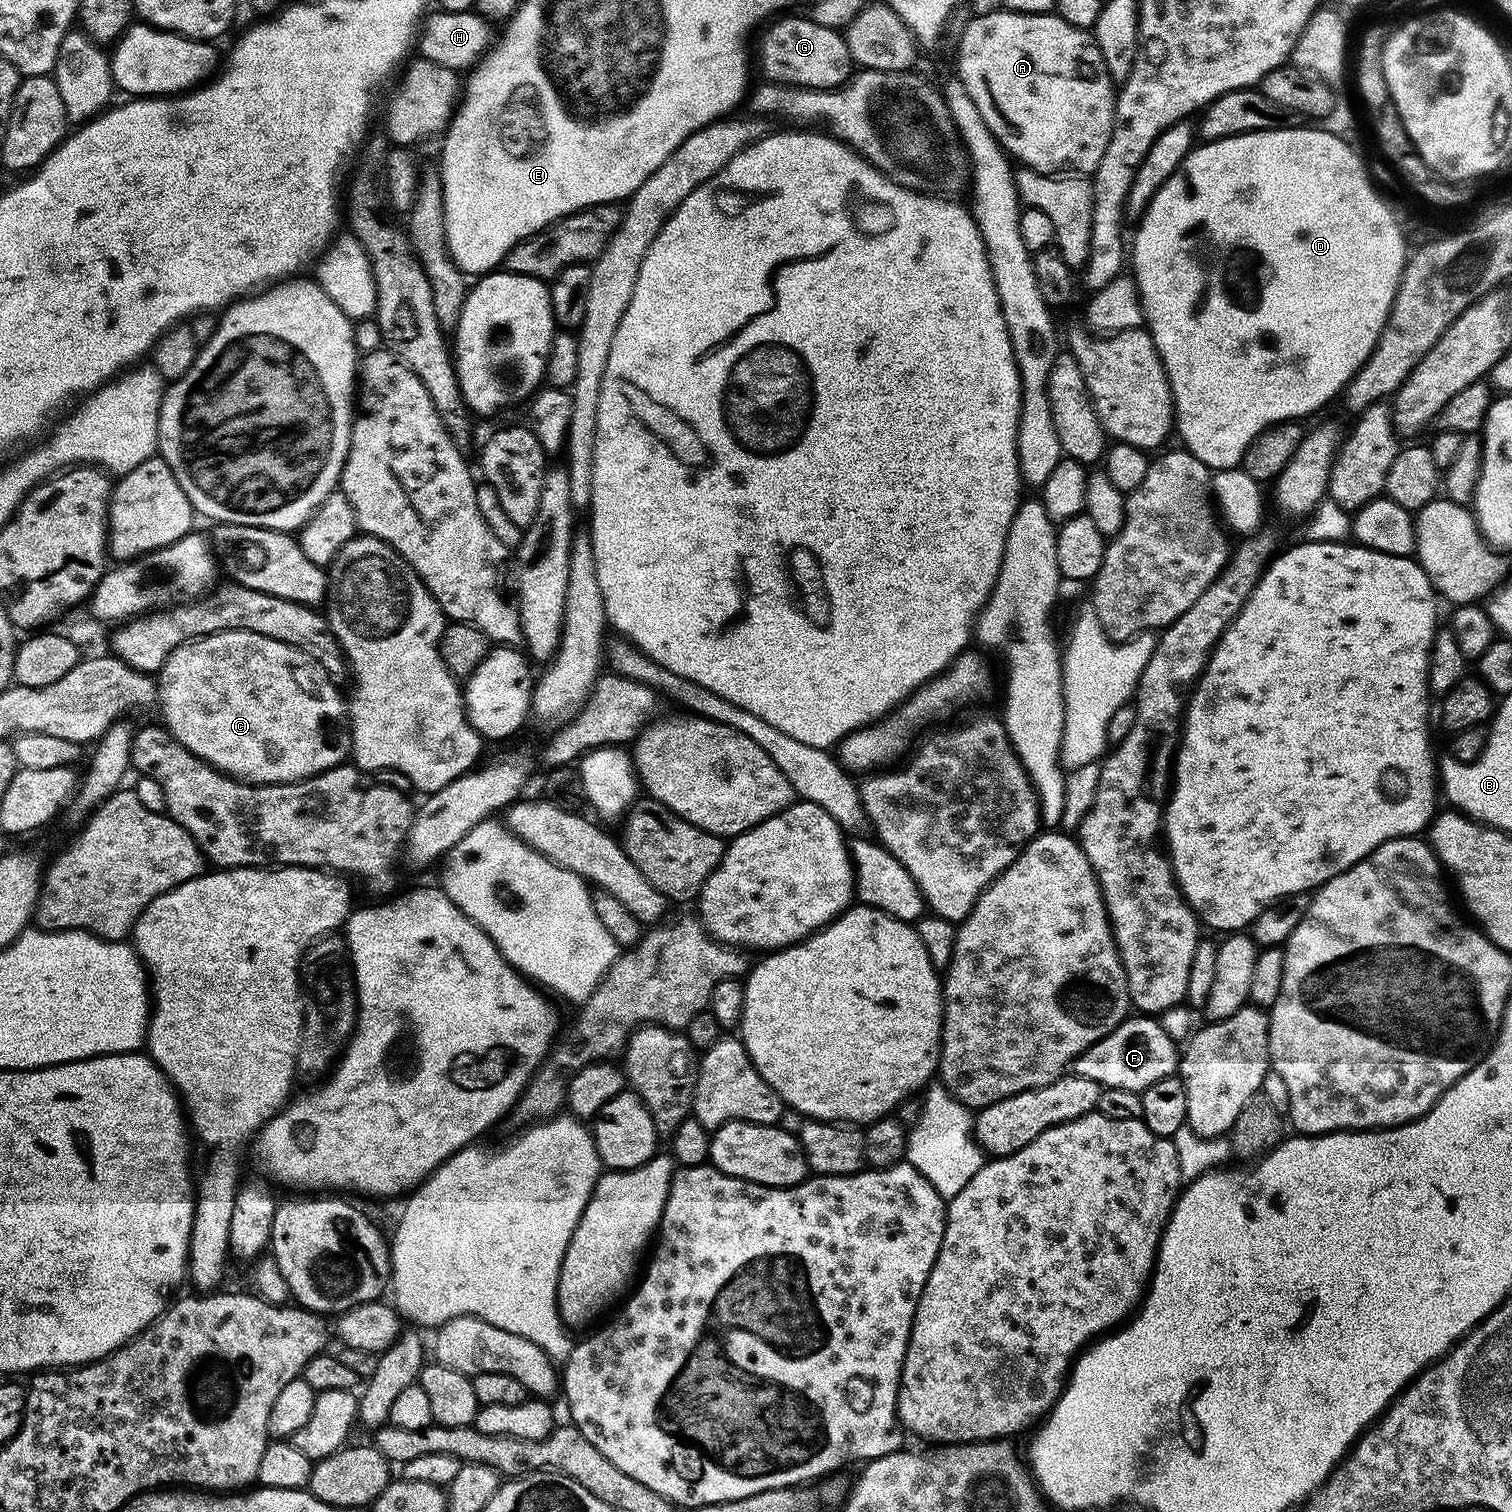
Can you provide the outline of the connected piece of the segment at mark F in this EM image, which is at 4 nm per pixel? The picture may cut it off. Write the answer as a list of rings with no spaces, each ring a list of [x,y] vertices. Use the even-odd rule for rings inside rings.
[[[1148,1014],[1129,1015],[1110,1034],[1106,1034],[1094,1046],[1090,1046],[1082,1055],[1072,1063],[1071,1071],[1082,1078],[1094,1078],[1106,1088],[1121,1088],[1122,1090],[1134,1090],[1143,1092],[1146,1086],[1154,1086],[1162,1078],[1173,1075],[1178,1068],[1178,1044],[1166,1034],[1163,1023],[1159,1019]]]

